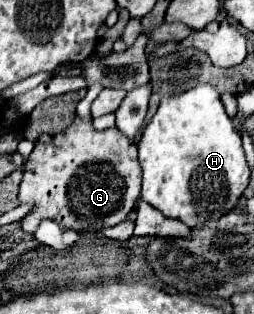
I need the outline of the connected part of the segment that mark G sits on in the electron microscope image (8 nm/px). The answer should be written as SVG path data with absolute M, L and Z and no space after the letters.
M79 119L61 133L53 135L51 143L35 143L33 153L27 159L25 175L19 187L19 201L21 203L35 203L37 211L27 215L21 225L23 231L29 233L41 219L53 219L55 223L65 223L65 227L77 227L81 235L99 231L111 225L117 225L127 219L129 211L135 207L141 193L141 169L137 163L137 147L117 129L97 131L91 125L91 119Z

